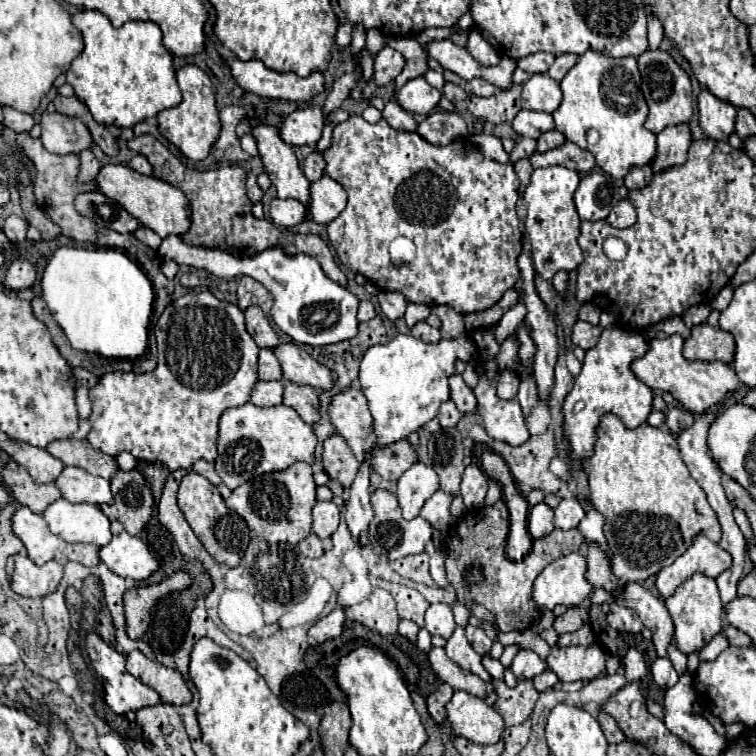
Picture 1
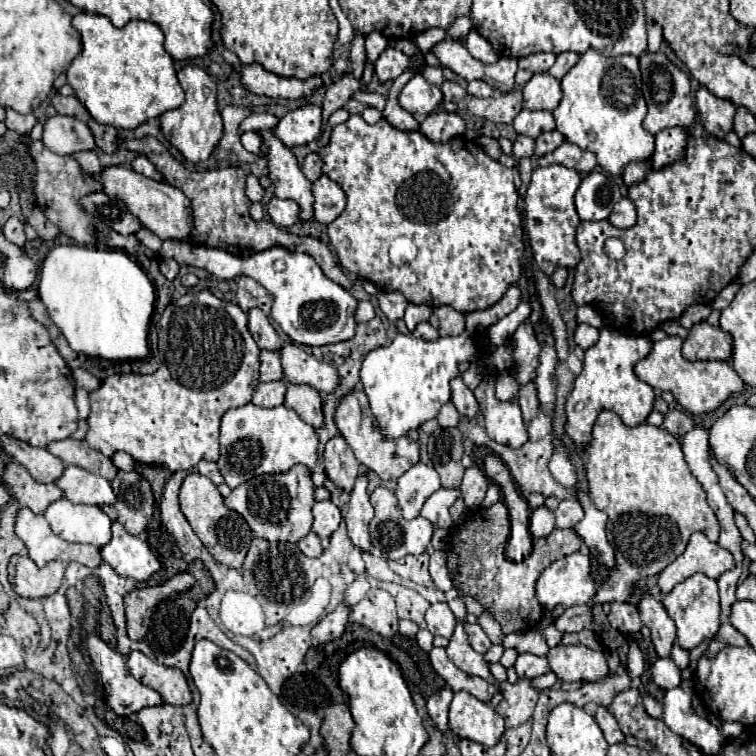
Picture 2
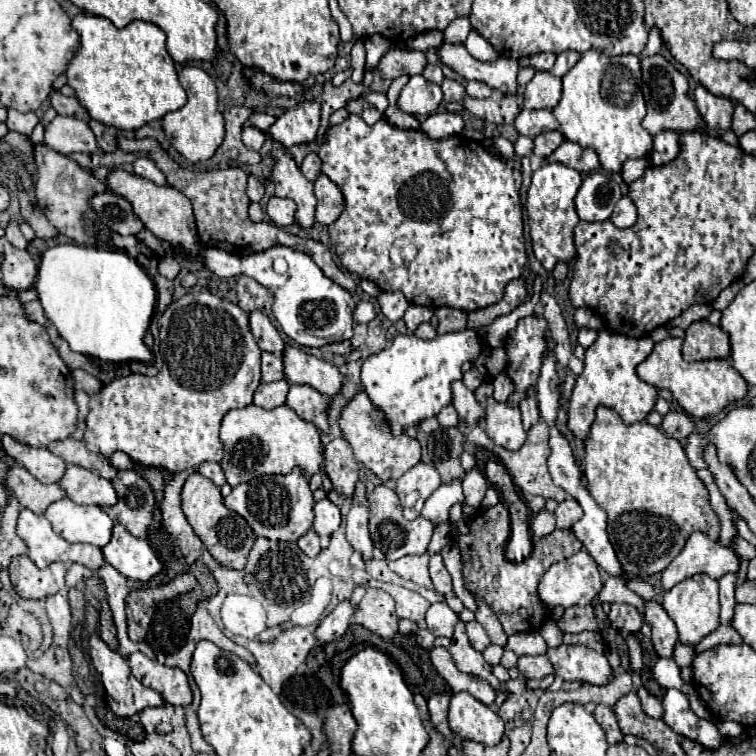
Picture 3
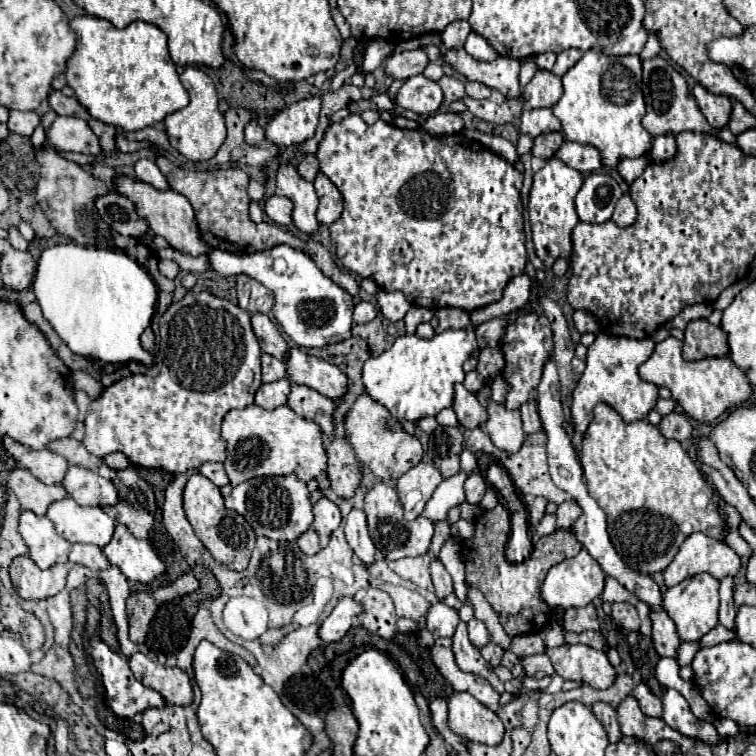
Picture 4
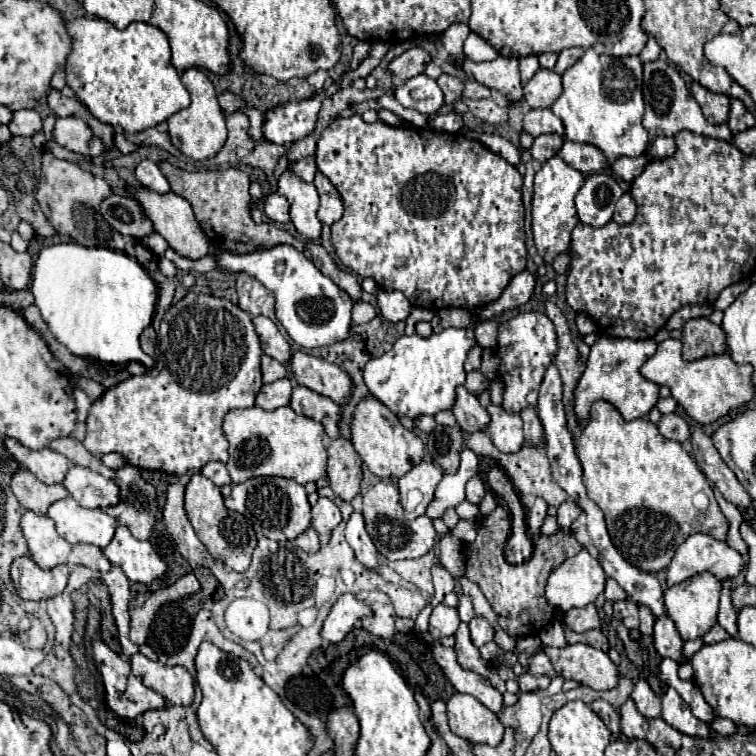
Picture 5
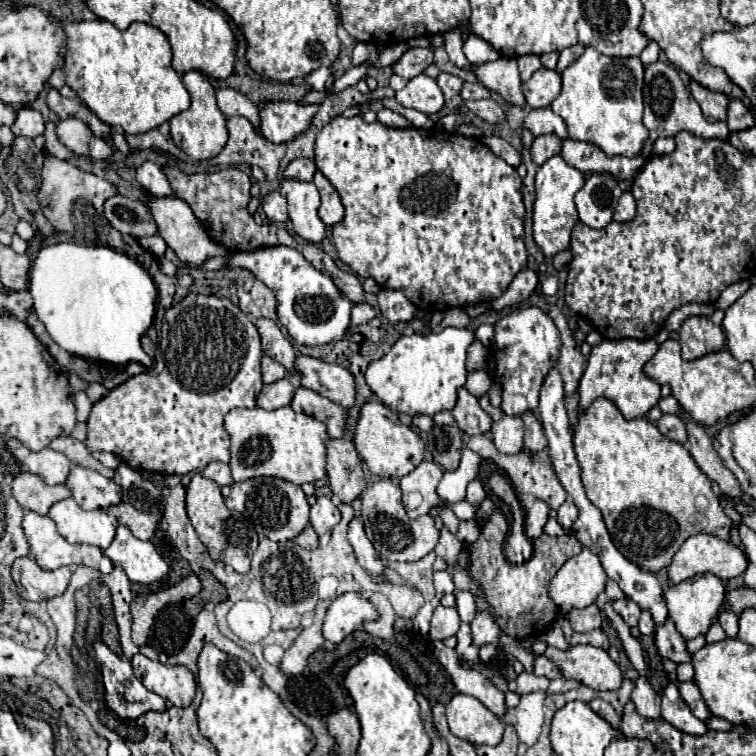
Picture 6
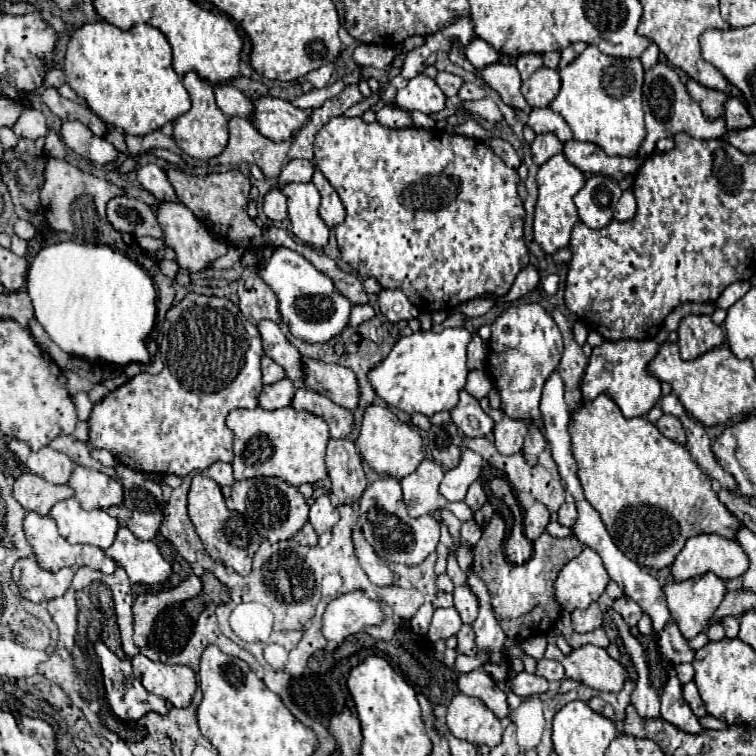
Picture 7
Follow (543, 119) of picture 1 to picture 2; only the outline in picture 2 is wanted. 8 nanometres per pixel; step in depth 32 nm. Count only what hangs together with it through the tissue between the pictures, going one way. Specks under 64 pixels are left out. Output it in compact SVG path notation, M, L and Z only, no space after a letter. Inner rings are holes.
M522 110L514 118L514 130L518 134L536 138L542 132L556 130L556 120L554 120L552 112L548 112L548 110Z

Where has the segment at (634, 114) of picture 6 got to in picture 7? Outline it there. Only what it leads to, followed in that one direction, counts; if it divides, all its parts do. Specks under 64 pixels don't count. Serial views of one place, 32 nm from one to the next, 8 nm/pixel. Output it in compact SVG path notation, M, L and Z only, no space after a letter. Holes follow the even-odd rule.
M588 46L574 62L558 68L558 74L562 88L550 108L570 124L574 140L594 142L608 156L634 156L646 136L642 112L644 70L640 60L612 58L596 46Z

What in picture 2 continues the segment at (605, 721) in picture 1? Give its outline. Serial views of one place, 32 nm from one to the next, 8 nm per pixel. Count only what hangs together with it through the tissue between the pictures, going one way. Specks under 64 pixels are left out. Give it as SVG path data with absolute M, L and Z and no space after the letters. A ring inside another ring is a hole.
M598 706L594 718L596 718L596 722L600 724L600 728L602 728L602 732L604 732L608 744L618 744L618 742L624 740L624 734L620 732L616 718L610 714L610 710L608 710L606 706Z

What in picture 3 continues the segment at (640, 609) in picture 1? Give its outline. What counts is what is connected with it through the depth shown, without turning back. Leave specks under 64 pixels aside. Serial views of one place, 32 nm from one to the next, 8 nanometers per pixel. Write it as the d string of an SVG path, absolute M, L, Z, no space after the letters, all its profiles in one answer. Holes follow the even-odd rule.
M646 602L644 618L652 628L652 642L658 656L672 656L678 644L678 632L672 618L664 612L664 608L658 602L656 604Z

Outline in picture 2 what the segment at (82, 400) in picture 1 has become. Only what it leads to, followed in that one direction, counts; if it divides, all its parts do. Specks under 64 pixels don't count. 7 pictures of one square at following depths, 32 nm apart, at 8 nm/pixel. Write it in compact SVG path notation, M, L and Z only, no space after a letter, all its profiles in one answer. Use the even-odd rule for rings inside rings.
M76 390L76 406L78 406L78 416L82 420L86 420L88 412L90 412L90 404L88 404L88 392L86 390Z

